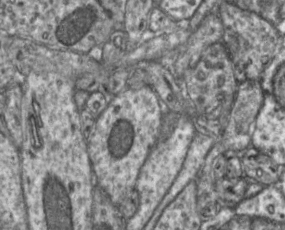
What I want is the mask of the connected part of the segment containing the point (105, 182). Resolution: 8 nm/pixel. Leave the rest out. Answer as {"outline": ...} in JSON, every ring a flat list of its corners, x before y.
{"outline":[[149,85,132,89,126,87,111,96,107,108,96,118,94,131,87,139,95,184,119,206,135,189,136,181,145,160,160,139,165,109,156,92]]}

